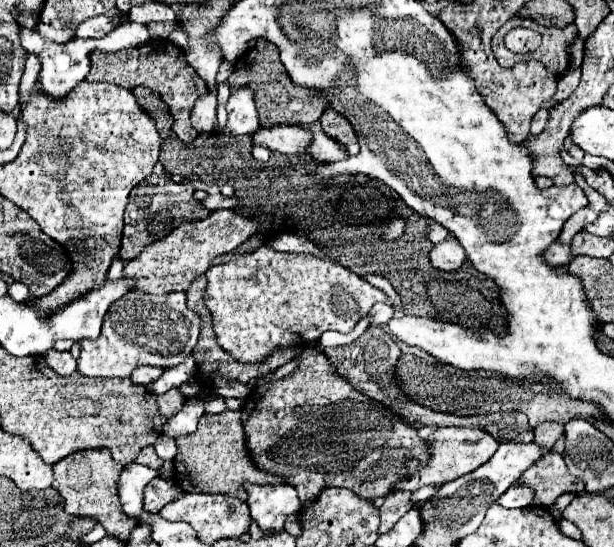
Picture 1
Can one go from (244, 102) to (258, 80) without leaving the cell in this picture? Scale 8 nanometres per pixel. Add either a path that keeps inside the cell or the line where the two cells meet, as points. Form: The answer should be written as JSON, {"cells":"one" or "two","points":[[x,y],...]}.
{"cells":"two","points":[[232,89],[244,85],[249,85],[253,89],[253,92],[255,93],[255,104],[258,112],[260,126]]}

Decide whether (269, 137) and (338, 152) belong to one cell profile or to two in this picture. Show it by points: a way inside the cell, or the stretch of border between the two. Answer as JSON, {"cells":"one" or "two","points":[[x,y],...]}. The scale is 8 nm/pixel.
{"cells":"two","points":[[309,153],[309,148],[311,147],[312,139],[314,138],[314,133]]}

